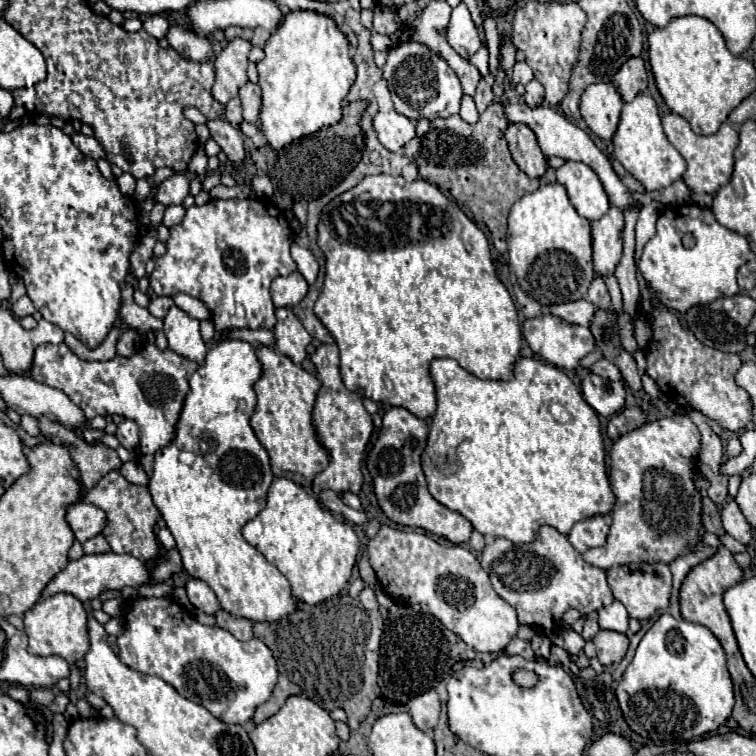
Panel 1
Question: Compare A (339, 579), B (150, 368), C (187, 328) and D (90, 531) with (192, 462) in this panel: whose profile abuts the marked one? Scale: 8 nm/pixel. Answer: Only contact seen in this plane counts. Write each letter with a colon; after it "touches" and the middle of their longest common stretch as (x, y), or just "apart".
A: touches (261, 552)
B: touches (175, 422)
C: touches (205, 356)
D: apart

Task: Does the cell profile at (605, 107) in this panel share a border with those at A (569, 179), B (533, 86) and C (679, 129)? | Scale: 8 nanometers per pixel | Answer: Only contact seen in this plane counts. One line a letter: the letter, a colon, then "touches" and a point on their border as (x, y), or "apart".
A: apart
B: apart
C: apart

